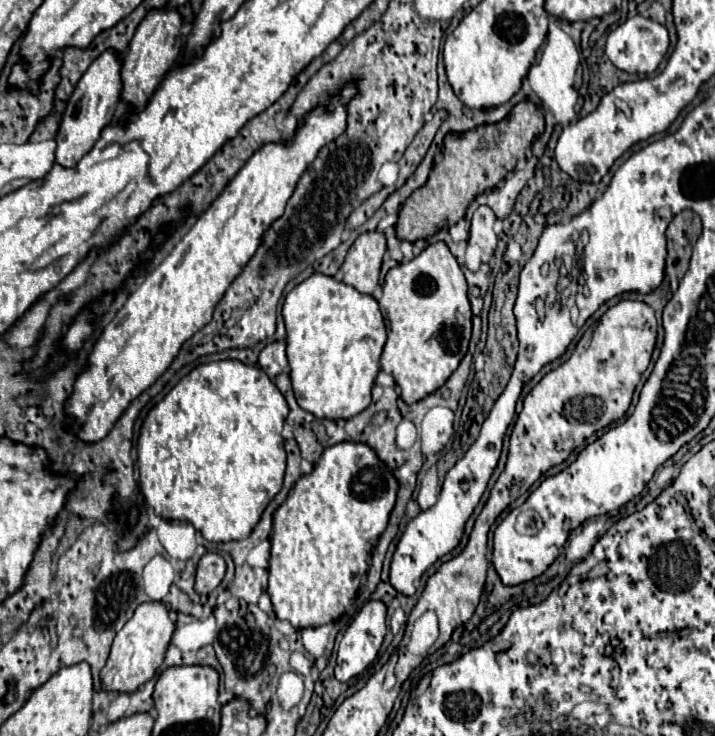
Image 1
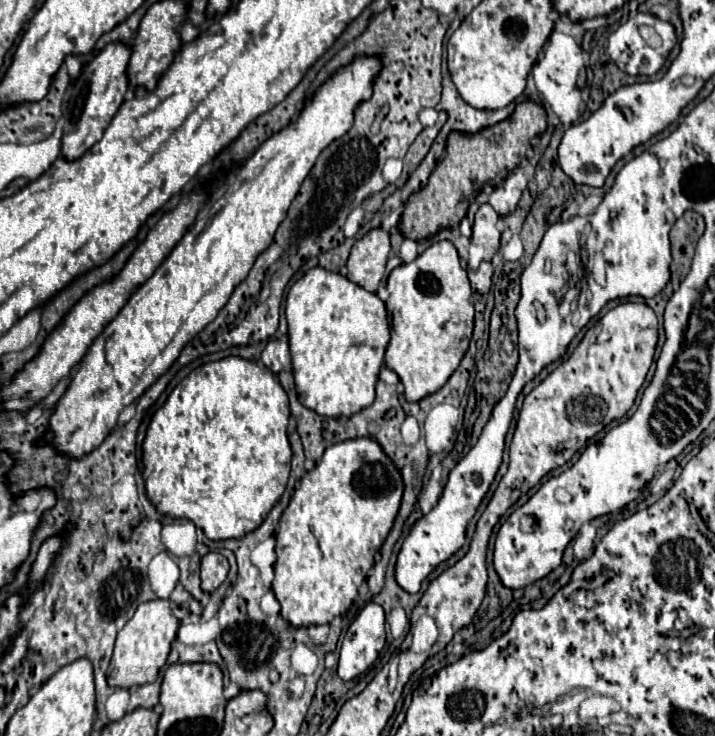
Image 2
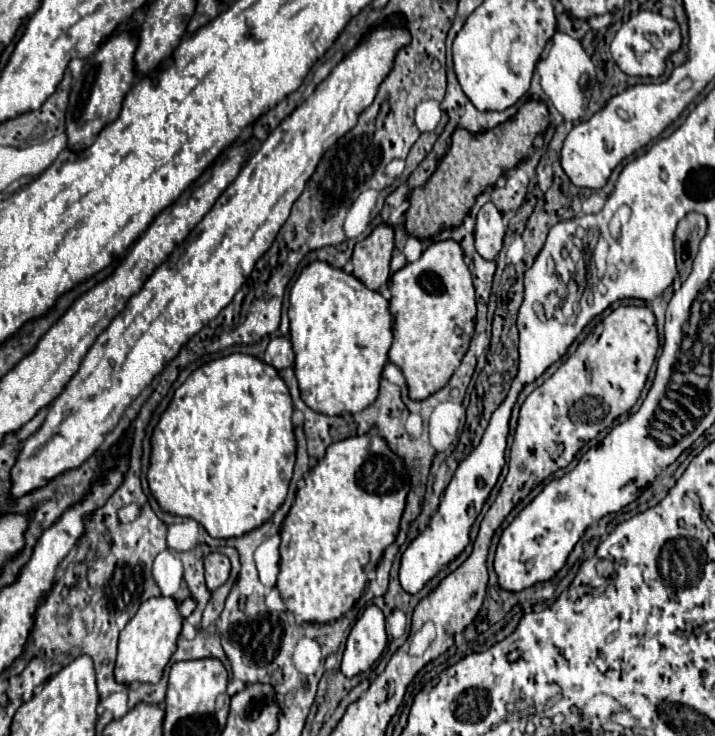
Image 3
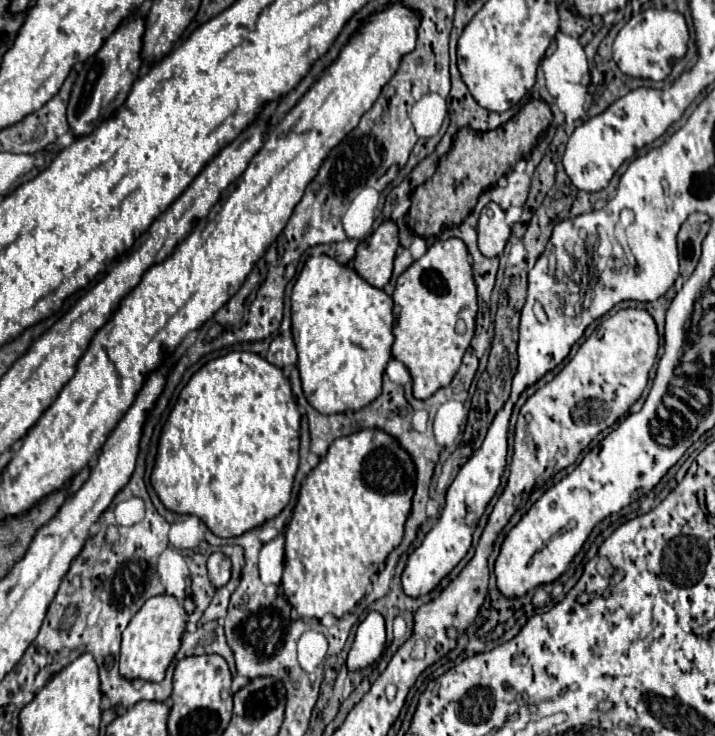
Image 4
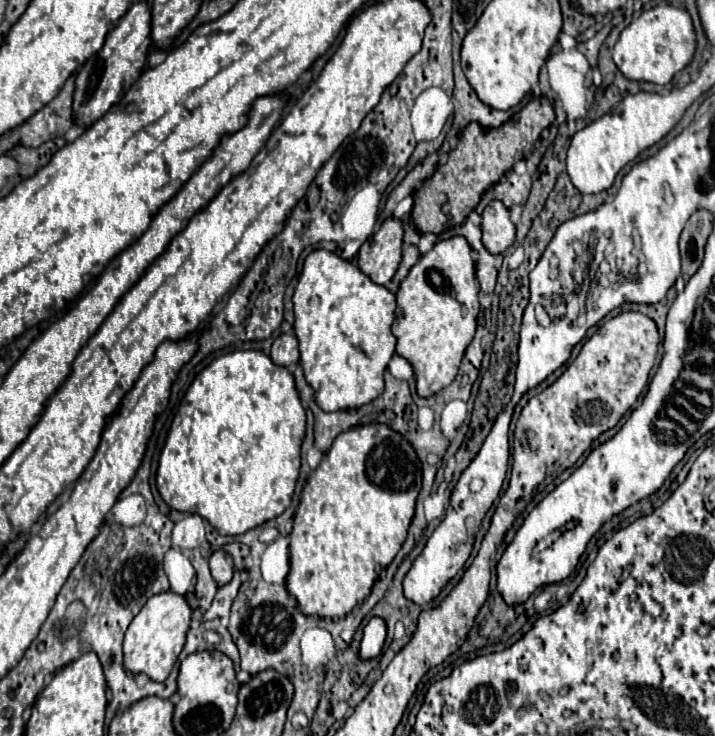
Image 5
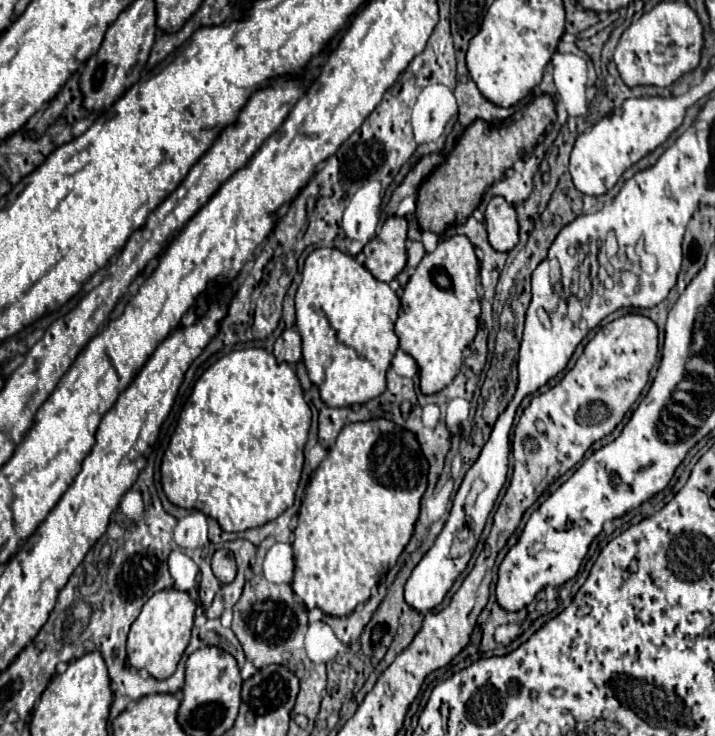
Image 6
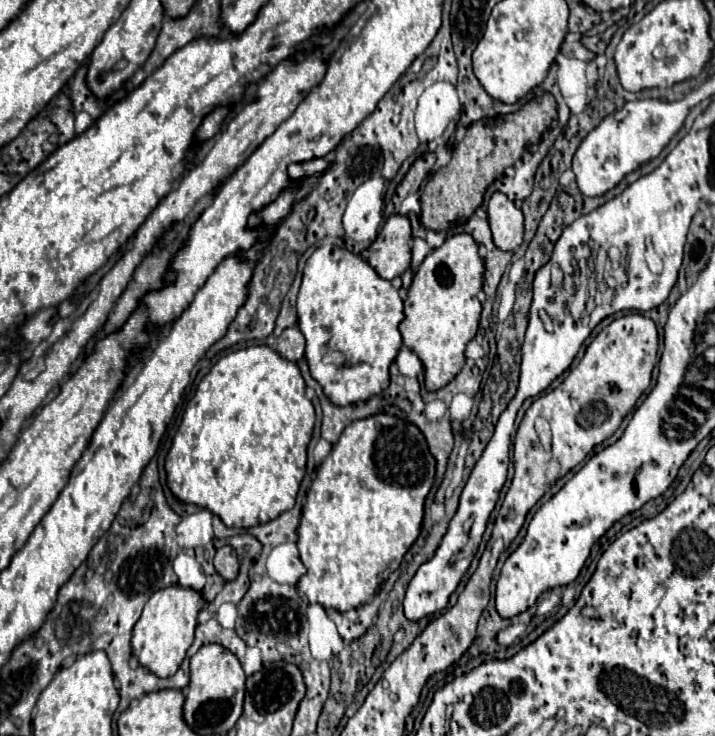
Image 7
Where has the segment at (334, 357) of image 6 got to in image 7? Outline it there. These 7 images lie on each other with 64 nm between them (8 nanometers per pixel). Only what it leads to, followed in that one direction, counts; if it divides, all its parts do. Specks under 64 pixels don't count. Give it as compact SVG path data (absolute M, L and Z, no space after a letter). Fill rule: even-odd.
M320 246L308 258L304 266L302 286L296 300L298 310L298 328L306 338L306 362L310 366L312 378L322 386L326 398L336 406L348 406L360 400L368 400L370 396L380 394L388 386L388 368L396 358L396 352L402 346L402 336L398 332L398 324L404 318L404 304L398 296L398 290L384 278L380 278L374 268L364 262L358 254L352 254L338 246ZM340 352L342 356L332 364L328 360L330 354ZM338 366L362 366L366 368L338 368Z

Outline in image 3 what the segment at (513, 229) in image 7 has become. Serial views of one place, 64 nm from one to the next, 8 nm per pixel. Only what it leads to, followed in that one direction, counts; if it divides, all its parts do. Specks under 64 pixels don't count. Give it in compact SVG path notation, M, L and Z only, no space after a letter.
M492 202L484 204L476 216L476 228L474 228L476 252L486 260L494 260L496 254L502 250L504 234L506 226L502 222L502 214L496 210Z

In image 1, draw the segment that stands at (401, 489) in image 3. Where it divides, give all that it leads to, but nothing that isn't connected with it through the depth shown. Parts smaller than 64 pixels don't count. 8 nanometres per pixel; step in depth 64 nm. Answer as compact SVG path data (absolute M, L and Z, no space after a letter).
M340 442L322 452L314 470L302 476L286 500L272 516L270 560L268 560L268 594L278 620L288 620L292 628L318 628L342 616L350 600L358 594L360 582L368 572L370 552L388 526L392 504L396 502L398 482L392 472L376 460L376 454L366 444Z

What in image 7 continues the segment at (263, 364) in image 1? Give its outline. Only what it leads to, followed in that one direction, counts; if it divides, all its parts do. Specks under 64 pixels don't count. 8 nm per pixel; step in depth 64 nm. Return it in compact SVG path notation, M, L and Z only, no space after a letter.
M292 326L292 328L286 328L280 338L278 338L278 348L276 352L286 358L286 360L292 360L292 362L298 362L302 356L304 356L304 336L302 332L298 330L298 326Z

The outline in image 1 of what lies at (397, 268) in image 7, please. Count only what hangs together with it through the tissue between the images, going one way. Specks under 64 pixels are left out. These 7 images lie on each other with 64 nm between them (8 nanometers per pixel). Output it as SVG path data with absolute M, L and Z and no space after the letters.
M366 232L350 246L340 270L342 282L362 294L372 294L378 286L382 256L386 252L386 238L380 232Z

